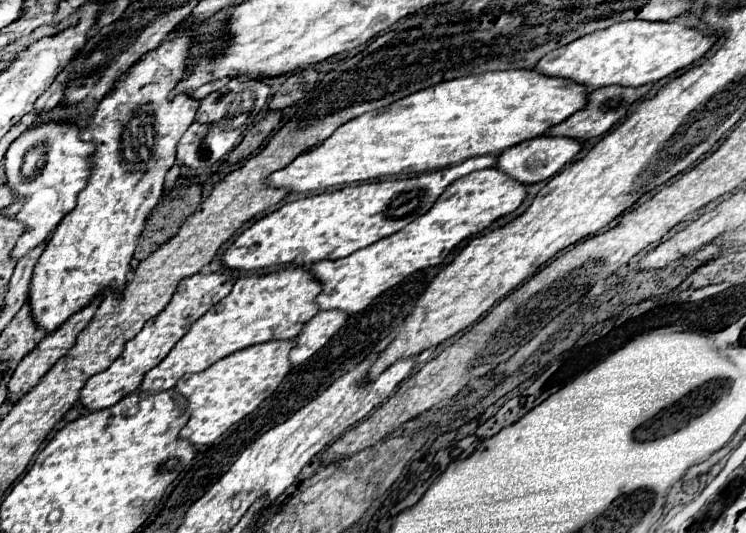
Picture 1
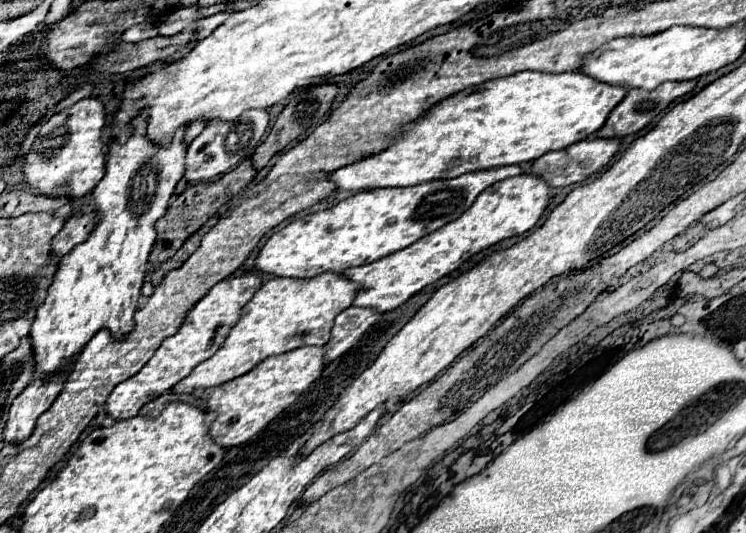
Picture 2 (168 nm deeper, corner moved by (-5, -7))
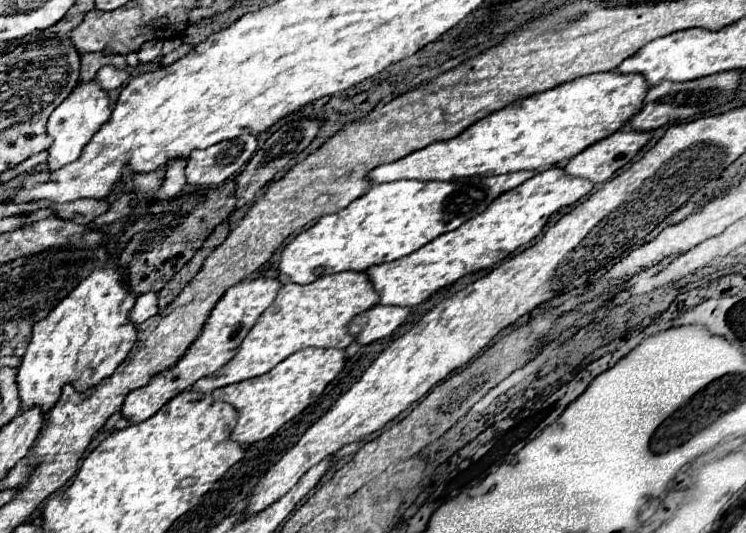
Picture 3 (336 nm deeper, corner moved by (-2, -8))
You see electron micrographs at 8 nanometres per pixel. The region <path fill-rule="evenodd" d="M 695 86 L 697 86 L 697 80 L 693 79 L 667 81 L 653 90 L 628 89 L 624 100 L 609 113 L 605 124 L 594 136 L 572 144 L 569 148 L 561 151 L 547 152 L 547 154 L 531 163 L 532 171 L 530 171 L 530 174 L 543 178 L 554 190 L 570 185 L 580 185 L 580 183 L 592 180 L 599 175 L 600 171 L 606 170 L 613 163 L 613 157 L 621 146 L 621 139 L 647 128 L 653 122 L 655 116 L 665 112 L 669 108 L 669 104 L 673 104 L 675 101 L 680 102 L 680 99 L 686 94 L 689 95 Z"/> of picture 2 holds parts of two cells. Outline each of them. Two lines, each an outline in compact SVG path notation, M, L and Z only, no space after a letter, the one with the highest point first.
M693 79L686 81L667 81L653 90L640 90L640 88L628 89L624 100L609 113L605 124L594 134L594 137L623 139L626 136L640 132L640 130L647 128L653 122L655 116L659 116L661 112L665 112L669 108L669 104L673 104L675 101L680 102L683 96L686 96L686 94L689 95L695 86L697 86L697 80Z
M592 136L584 141L572 144L569 148L547 152L541 158L537 158L536 161L531 163L532 171L530 171L530 174L543 178L554 190L570 185L580 185L580 183L588 182L588 180L595 178L600 171L606 170L613 163L613 157L617 154L620 146L620 138Z

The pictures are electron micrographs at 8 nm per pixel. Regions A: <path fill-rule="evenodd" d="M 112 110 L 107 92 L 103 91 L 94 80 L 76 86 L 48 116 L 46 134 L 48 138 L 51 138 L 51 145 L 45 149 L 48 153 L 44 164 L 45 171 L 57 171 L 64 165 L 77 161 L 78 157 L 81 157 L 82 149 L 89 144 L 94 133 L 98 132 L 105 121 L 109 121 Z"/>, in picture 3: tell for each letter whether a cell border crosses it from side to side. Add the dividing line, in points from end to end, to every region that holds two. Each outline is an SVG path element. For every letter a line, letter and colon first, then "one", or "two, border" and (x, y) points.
A: one

